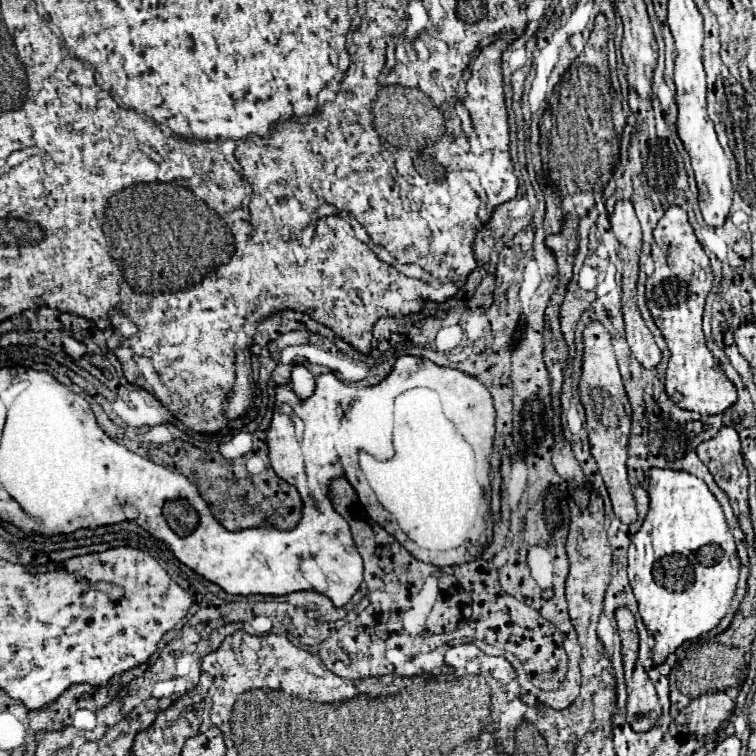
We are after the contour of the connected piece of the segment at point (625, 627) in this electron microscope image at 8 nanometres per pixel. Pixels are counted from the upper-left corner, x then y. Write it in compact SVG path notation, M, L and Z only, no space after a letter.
M628 608L616 610L616 622L618 622L618 634L638 634L634 632L634 618L628 612Z

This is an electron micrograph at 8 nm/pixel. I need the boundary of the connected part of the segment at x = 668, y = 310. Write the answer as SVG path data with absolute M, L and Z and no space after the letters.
M670 206L654 228L652 260L656 268L646 280L646 302L654 324L660 328L670 350L666 394L678 408L700 414L722 414L736 402L736 388L730 380L722 378L722 368L704 342L702 314L714 278L710 260L696 240L682 208Z

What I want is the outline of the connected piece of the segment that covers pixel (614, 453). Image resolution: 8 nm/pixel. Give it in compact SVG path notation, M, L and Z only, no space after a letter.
M590 322L584 328L584 358L582 358L582 376L580 376L580 400L586 410L586 430L590 438L590 452L598 464L598 472L604 478L608 488L614 514L630 524L636 520L636 502L630 492L626 476L626 446L630 436L630 404L620 380L618 364L610 344L610 334L600 322Z

